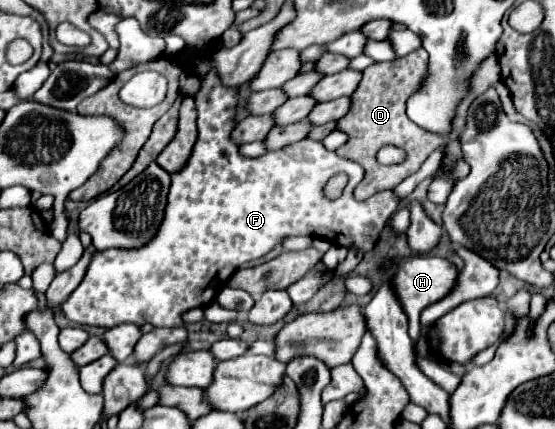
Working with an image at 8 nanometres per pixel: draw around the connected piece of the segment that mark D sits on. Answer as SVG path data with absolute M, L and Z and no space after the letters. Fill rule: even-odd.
M419 48L399 60L371 64L369 68L363 70L363 78L357 84L355 92L351 94L349 112L337 120L337 130L345 132L349 136L347 144L337 148L337 154L343 158L351 158L365 168L365 178L361 180L361 184L355 190L357 200L365 200L381 190L395 188L401 180L405 180L407 176L417 172L435 148L439 148L443 144L457 142L457 138L463 130L463 116L461 114L455 114L453 132L449 132L449 134L435 134L435 132L423 130L415 122L411 122L409 116L405 114L405 102L409 100L409 96L413 96L421 88L421 84L427 76L427 70L429 70L429 60L425 54L425 48ZM389 144L405 150L407 158L403 162L391 164L391 166L379 164L377 152Z

